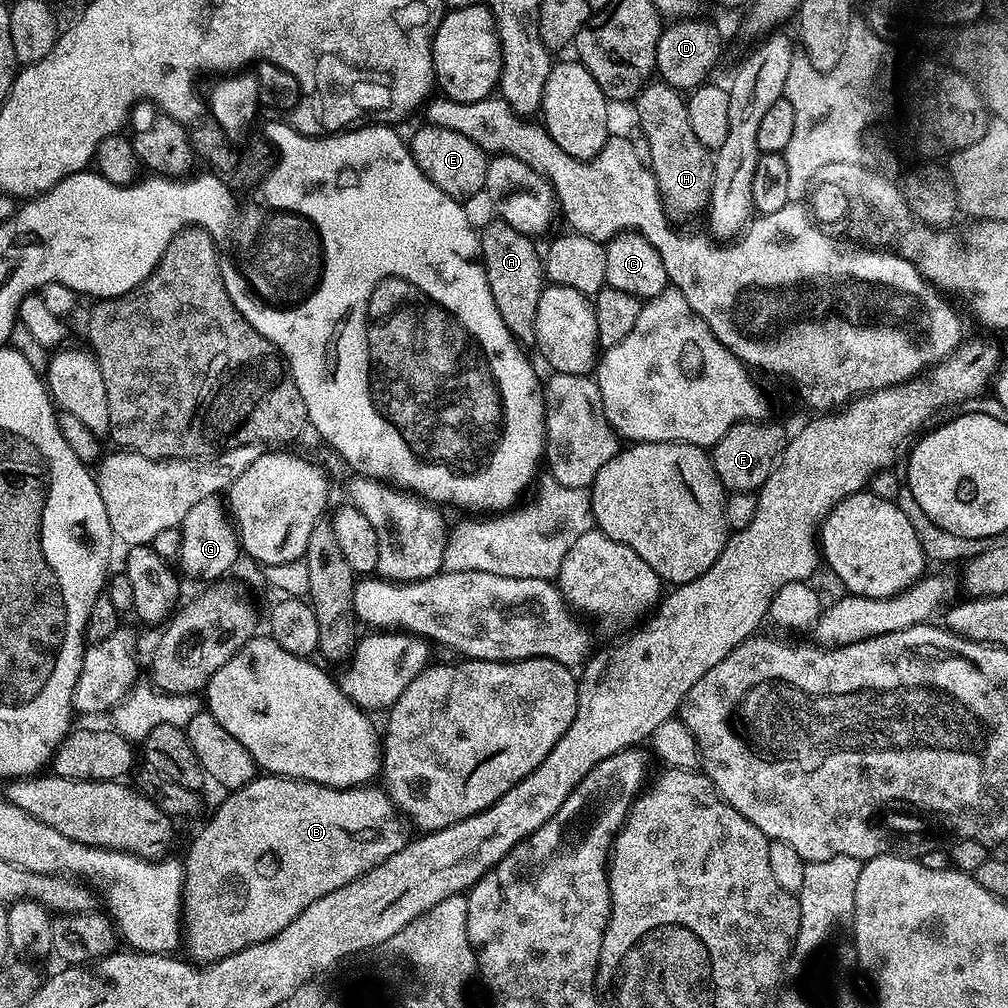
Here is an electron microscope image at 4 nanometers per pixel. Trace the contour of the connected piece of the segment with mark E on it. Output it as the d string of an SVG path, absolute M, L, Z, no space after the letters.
M425 123L423 127L413 134L412 140L410 136L412 157L414 162L418 162L418 170L422 170L422 174L426 174L426 178L430 178L430 182L434 182L434 186L438 186L438 190L442 190L448 196L453 196L455 200L468 202L471 196L481 195L486 182L489 153L483 152L474 142L470 142L470 138L458 134L458 130L446 130L442 126L434 126L430 123Z

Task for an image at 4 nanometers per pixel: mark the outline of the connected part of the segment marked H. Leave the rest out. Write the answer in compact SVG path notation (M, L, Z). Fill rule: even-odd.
M649 82L635 96L634 103L646 134L646 142L650 146L648 167L658 182L666 211L676 217L705 209L711 198L713 161L709 149L698 142L690 127L687 99L669 84Z

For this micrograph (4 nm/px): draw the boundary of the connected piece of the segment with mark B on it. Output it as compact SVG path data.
M271 774L257 775L255 780L251 780L246 786L229 791L228 796L216 808L216 813L208 820L208 825L197 834L192 846L188 850L188 860L184 869L184 920L186 923L186 940L193 944L191 959L196 962L211 962L221 960L228 956L228 872L232 860L240 860L240 856L250 858L246 852L246 846L256 844L256 846L278 846L274 852L286 852L286 854L318 854L318 878L314 878L314 884L308 882L312 878L298 878L306 882L298 882L300 888L296 886L296 878L290 880L292 874L288 870L282 874L284 886L288 888L288 894L282 894L282 910L278 906L278 914L274 912L274 918L264 920L260 926L252 922L248 926L248 934L254 936L265 936L271 940L273 936L281 931L281 925L288 921L294 922L306 906L318 902L326 894L354 882L362 874L366 874L374 866L386 862L398 850L402 850L408 845L410 833L404 825L405 817L396 803L388 796L383 787L377 786L353 786L351 788L329 788L326 784L311 784L308 780L298 780L286 776L274 776Z

